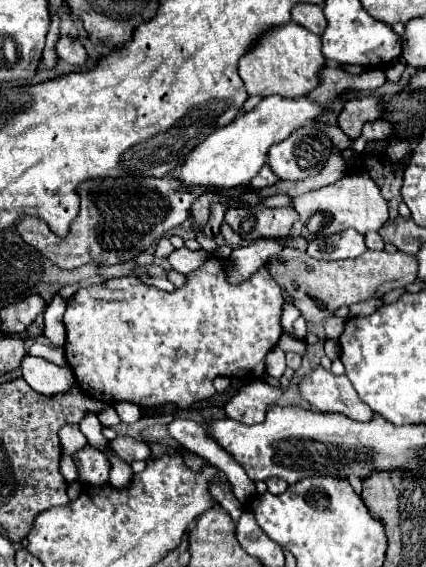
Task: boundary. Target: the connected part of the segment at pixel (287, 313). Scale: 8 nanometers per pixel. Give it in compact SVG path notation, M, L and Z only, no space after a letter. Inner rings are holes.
M284 304L281 316L281 326L285 329L291 338L295 339L293 335L293 323L301 315L300 311L292 304Z

